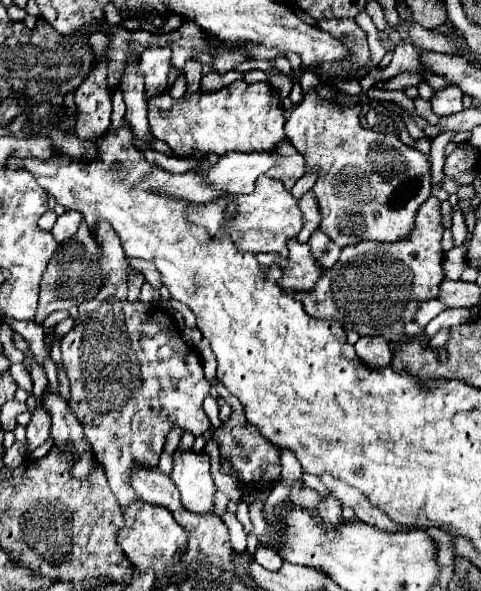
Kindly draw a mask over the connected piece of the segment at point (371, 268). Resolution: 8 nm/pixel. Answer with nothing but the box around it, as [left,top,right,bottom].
[302,196,444,344]

